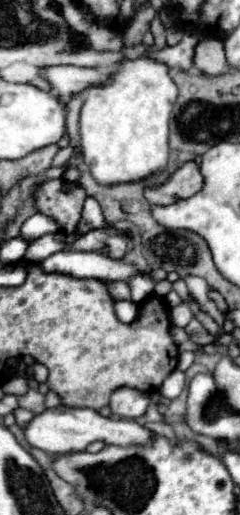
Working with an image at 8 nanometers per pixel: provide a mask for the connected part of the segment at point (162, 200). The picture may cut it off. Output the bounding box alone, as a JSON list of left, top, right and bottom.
[146,161,202,205]

